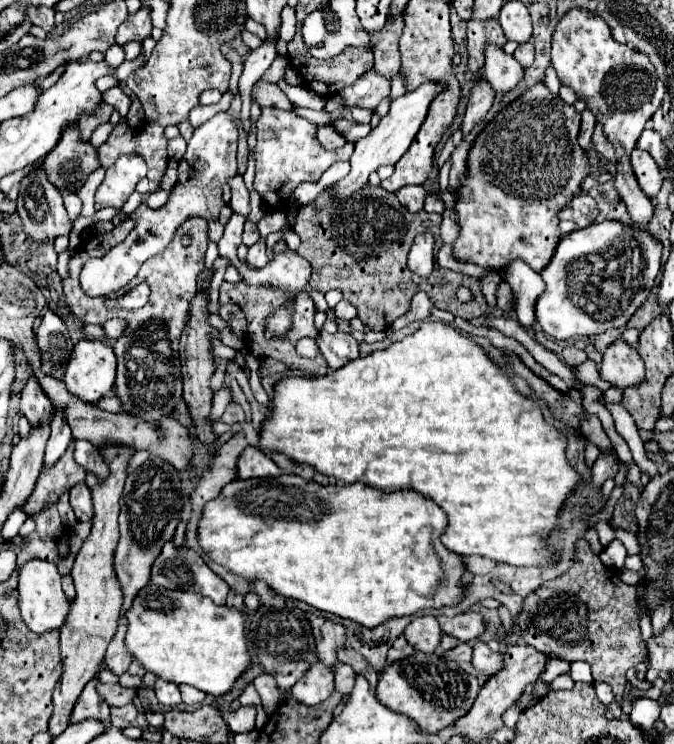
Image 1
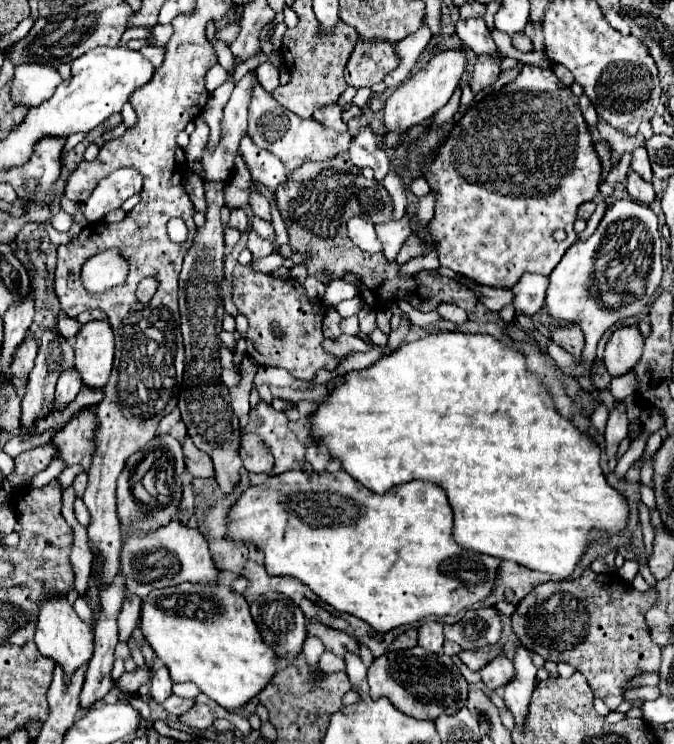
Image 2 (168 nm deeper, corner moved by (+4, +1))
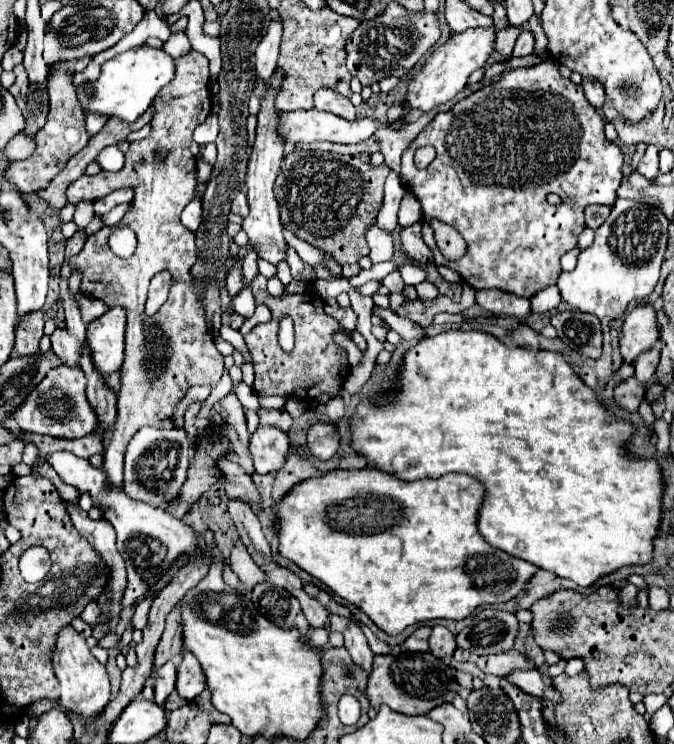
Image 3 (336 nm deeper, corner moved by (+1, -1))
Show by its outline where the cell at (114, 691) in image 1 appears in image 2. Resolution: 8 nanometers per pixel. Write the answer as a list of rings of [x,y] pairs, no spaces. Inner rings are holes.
[[[144,666],[144,668],[138,668],[136,672],[130,672],[130,674],[124,672],[124,674],[114,682],[114,688],[120,690],[120,692],[136,694],[142,684],[148,684],[148,678],[150,678],[150,670]]]

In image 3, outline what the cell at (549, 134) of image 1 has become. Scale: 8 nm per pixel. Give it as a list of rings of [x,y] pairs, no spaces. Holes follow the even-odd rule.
[[[545,60],[537,66],[531,66],[531,68],[517,68],[517,70],[509,70],[501,76],[501,80],[473,92],[471,96],[459,100],[451,110],[447,112],[437,112],[437,116],[421,130],[419,138],[415,138],[411,142],[411,146],[403,152],[403,158],[401,158],[401,184],[415,194],[415,198],[419,200],[421,204],[421,210],[423,210],[423,240],[425,244],[433,250],[433,256],[435,256],[435,264],[437,266],[449,266],[453,270],[457,270],[463,280],[473,286],[475,290],[481,290],[481,288],[499,288],[499,290],[505,290],[509,294],[515,294],[515,296],[523,296],[523,298],[531,298],[533,294],[537,294],[539,290],[551,286],[557,282],[559,274],[561,274],[561,256],[569,250],[573,250],[577,246],[577,236],[583,232],[585,228],[585,218],[583,218],[583,210],[589,206],[589,204],[615,204],[617,200],[617,188],[621,184],[621,178],[623,178],[623,152],[617,144],[609,142],[603,134],[603,120],[599,116],[599,112],[589,104],[589,100],[585,98],[583,94],[583,88],[581,84],[573,84],[569,78],[563,78],[557,70],[557,62],[555,60]],[[419,146],[433,146],[437,150],[437,156],[435,160],[427,166],[427,168],[417,168],[415,162],[413,162],[413,154]],[[431,220],[441,220],[449,226],[453,226],[467,242],[467,252],[463,258],[459,260],[447,260],[435,246],[435,238],[433,238],[433,228],[429,226]]]

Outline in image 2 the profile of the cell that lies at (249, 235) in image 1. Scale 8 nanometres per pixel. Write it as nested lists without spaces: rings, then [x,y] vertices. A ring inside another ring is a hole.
[[[234,210],[234,212],[230,214],[230,222],[228,222],[228,226],[232,226],[232,228],[240,230],[242,234],[244,234],[244,232],[248,232],[248,228],[250,228],[248,214],[246,214],[244,210]]]

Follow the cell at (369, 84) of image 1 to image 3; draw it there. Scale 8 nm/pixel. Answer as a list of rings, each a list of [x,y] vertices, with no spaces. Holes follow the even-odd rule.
[[[391,2],[385,8],[385,14],[379,14],[369,22],[361,22],[353,36],[349,36],[349,42],[345,46],[347,68],[351,76],[359,78],[363,86],[371,86],[387,76],[401,78],[419,62],[423,54],[429,52],[429,48],[439,40],[439,36],[441,28],[435,12],[423,10],[417,14],[409,14],[409,10],[405,10],[403,6]]]

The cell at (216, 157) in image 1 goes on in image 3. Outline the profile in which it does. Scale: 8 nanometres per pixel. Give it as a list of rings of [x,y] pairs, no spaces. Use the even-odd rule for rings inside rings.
[[[271,20],[267,34],[263,36],[263,40],[257,46],[255,52],[255,68],[257,74],[263,82],[267,82],[273,74],[273,70],[277,70],[277,56],[279,56],[279,44],[281,44],[281,32],[283,32],[283,24],[281,20]]]

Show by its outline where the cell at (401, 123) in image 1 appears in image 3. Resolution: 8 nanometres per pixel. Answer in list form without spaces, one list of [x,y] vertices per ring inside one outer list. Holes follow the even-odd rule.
[[[495,26],[473,28],[461,34],[451,34],[451,38],[445,44],[433,50],[433,54],[425,60],[423,68],[409,82],[409,90],[405,96],[407,108],[421,108],[423,112],[427,112],[455,98],[465,88],[471,72],[477,68],[483,68],[485,62],[489,60],[491,52],[495,50],[495,34],[497,34]]]

